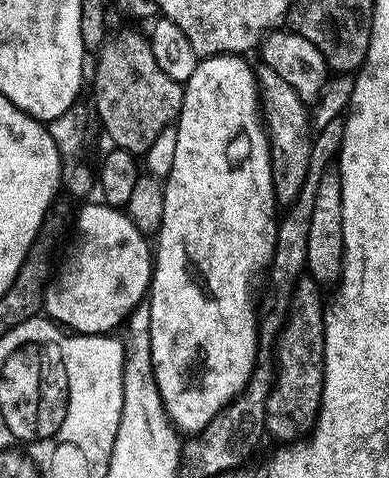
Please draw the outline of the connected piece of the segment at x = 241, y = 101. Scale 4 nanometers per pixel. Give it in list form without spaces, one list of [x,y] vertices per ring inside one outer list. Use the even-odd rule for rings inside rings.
[[[220,53],[220,54],[218,54],[218,56],[217,56],[217,57],[203,57],[203,58],[201,58],[201,60],[199,60],[199,63],[198,63],[198,66],[197,66],[197,67],[196,67],[196,69],[195,69],[195,71],[193,71],[193,72],[192,72],[192,77],[191,77],[191,78],[189,78],[189,79],[187,79],[187,81],[186,81],[186,82],[185,82],[185,84],[184,84],[184,88],[183,88],[183,91],[182,91],[182,110],[180,110],[180,112],[179,112],[179,113],[178,113],[178,120],[177,120],[177,122],[176,122],[176,159],[175,159],[175,161],[173,161],[173,162],[172,162],[172,171],[171,171],[171,172],[170,172],[170,173],[169,173],[169,175],[167,175],[167,177],[165,177],[165,178],[164,178],[164,219],[163,219],[163,220],[162,220],[162,225],[161,225],[161,227],[159,227],[159,229],[158,229],[158,231],[157,231],[157,234],[156,234],[156,248],[155,248],[155,249],[154,249],[154,250],[153,250],[153,255],[154,255],[154,273],[153,273],[153,275],[151,275],[151,277],[150,277],[150,292],[149,292],[149,294],[148,294],[148,304],[149,304],[149,306],[150,306],[150,354],[151,354],[151,355],[152,355],[152,367],[153,367],[153,368],[154,368],[154,378],[155,378],[155,379],[156,379],[156,385],[157,385],[157,387],[158,387],[158,390],[159,390],[159,391],[160,391],[160,399],[161,399],[161,400],[162,400],[162,402],[163,402],[163,403],[164,403],[164,407],[165,407],[165,408],[166,408],[166,414],[167,414],[167,415],[168,415],[168,416],[169,416],[169,417],[170,417],[170,423],[171,423],[171,425],[173,425],[173,426],[174,426],[174,428],[175,428],[175,429],[176,429],[176,430],[177,430],[177,431],[178,431],[178,433],[179,433],[179,434],[182,434],[182,435],[197,435],[197,434],[199,434],[199,433],[201,433],[201,432],[202,432],[202,430],[204,430],[204,429],[206,429],[206,428],[207,428],[207,427],[208,427],[208,425],[209,425],[209,423],[210,423],[210,421],[212,421],[212,420],[214,420],[214,418],[215,418],[215,417],[217,417],[217,416],[218,416],[218,414],[219,414],[219,413],[221,413],[221,412],[222,412],[222,410],[223,410],[223,409],[225,409],[225,408],[226,408],[226,406],[227,406],[227,405],[229,405],[229,404],[230,404],[230,402],[231,402],[231,401],[233,401],[233,400],[234,400],[234,398],[235,398],[235,397],[237,397],[237,396],[238,396],[238,394],[239,394],[239,393],[241,393],[241,392],[242,392],[242,390],[243,390],[243,389],[245,389],[245,388],[246,388],[246,384],[247,384],[247,383],[248,383],[248,379],[249,379],[249,378],[250,378],[250,376],[251,376],[251,375],[252,375],[252,371],[253,371],[253,370],[254,370],[254,359],[255,359],[255,357],[257,357],[257,356],[259,356],[259,351],[258,351],[258,310],[259,310],[259,308],[260,308],[260,305],[259,305],[259,302],[258,302],[258,301],[257,301],[257,300],[256,300],[256,293],[255,293],[255,297],[254,297],[254,288],[256,288],[256,287],[257,287],[257,285],[258,285],[258,280],[260,280],[260,279],[261,279],[261,277],[262,277],[262,280],[263,280],[263,277],[264,277],[264,274],[265,274],[265,273],[266,273],[266,272],[267,272],[267,270],[269,270],[269,267],[270,267],[270,264],[271,264],[271,263],[272,263],[272,259],[273,259],[273,258],[274,258],[274,252],[275,252],[275,251],[276,251],[276,235],[277,235],[277,234],[278,234],[278,223],[279,223],[279,220],[280,220],[280,209],[279,209],[279,206],[278,206],[278,205],[277,205],[277,204],[276,204],[276,202],[275,202],[275,200],[274,200],[274,184],[273,184],[273,183],[272,183],[272,163],[271,163],[271,162],[270,162],[270,138],[269,138],[269,137],[267,137],[267,135],[266,135],[266,127],[265,127],[265,124],[264,124],[264,122],[263,122],[263,120],[262,120],[262,115],[261,115],[261,112],[260,112],[260,94],[259,94],[259,91],[258,91],[258,78],[257,78],[257,76],[256,76],[256,73],[255,73],[255,70],[254,70],[254,69],[253,69],[253,68],[252,68],[252,69],[251,69],[251,70],[250,70],[250,65],[249,65],[249,63],[248,63],[248,62],[246,62],[246,60],[247,60],[247,58],[246,58],[246,57],[245,57],[245,56],[242,56],[242,55],[235,55],[235,54],[233,54],[233,53]]]

